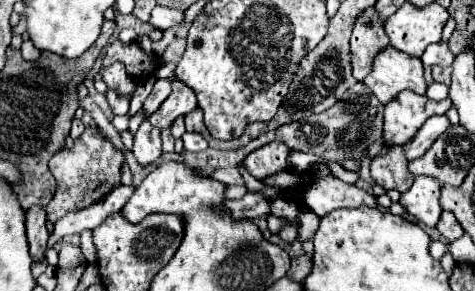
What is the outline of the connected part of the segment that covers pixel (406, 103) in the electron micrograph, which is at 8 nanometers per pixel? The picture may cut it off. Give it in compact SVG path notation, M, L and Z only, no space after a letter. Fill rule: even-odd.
M413 91L399 93L385 107L385 135L383 135L385 145L387 147L407 145L409 141L413 141L415 133L431 115L447 113L451 107L453 107L451 99L443 99L437 103Z

